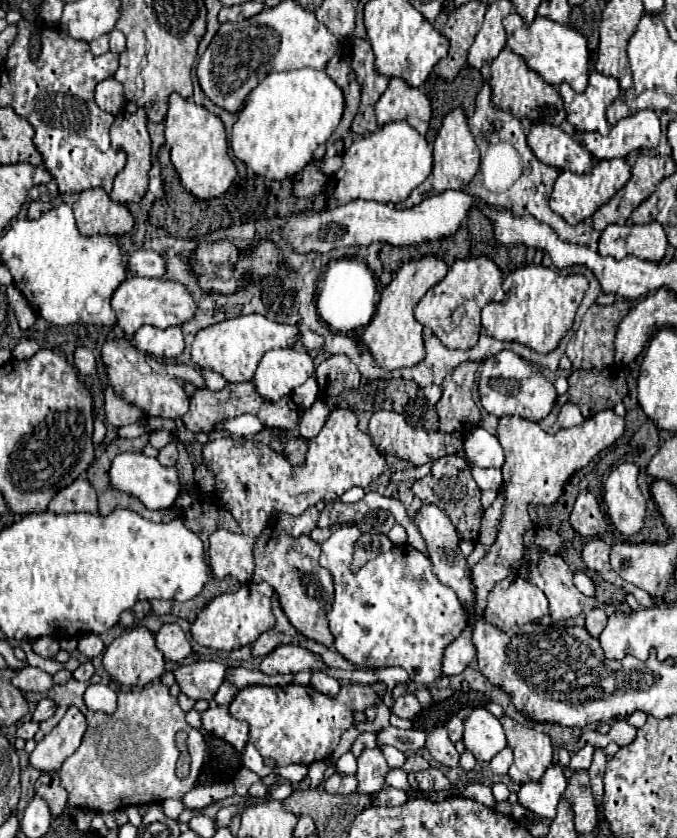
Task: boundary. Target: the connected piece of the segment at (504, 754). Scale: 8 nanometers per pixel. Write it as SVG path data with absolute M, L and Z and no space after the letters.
M506 746L504 750L500 750L500 752L490 760L490 768L492 768L494 774L504 776L504 774L508 772L508 768L510 768L512 762L514 762L514 758L512 758L512 750Z

